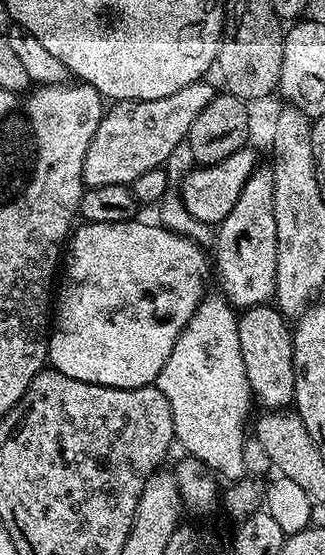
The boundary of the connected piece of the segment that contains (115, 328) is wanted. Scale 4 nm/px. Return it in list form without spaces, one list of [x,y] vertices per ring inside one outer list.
[[[130,220],[119,224],[95,224],[85,222],[72,231],[67,242],[67,253],[63,258],[63,273],[59,278],[59,289],[55,294],[55,317],[52,319],[52,333],[49,335],[48,365],[54,370],[63,372],[63,376],[71,376],[75,380],[83,380],[87,384],[99,384],[111,388],[139,388],[152,386],[157,381],[163,364],[167,364],[167,356],[171,356],[171,348],[175,348],[175,340],[183,332],[185,325],[191,320],[195,308],[207,293],[205,281],[211,278],[211,258],[204,254],[202,247],[192,238],[184,238],[174,230],[163,225],[142,220]]]

